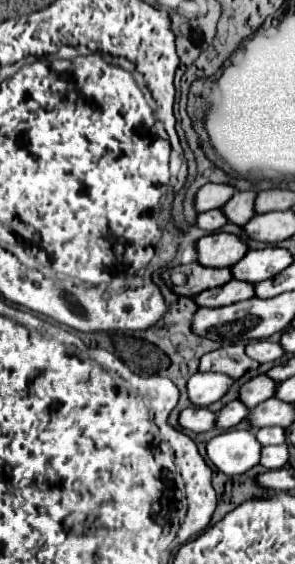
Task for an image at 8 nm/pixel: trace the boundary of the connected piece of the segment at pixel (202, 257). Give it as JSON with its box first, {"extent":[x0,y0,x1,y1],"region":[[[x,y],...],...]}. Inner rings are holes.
{"extent":[195,234,247,268],"region":[[[207,234],[197,240],[195,248],[197,262],[209,268],[229,268],[247,252],[245,242],[233,234]]]}

